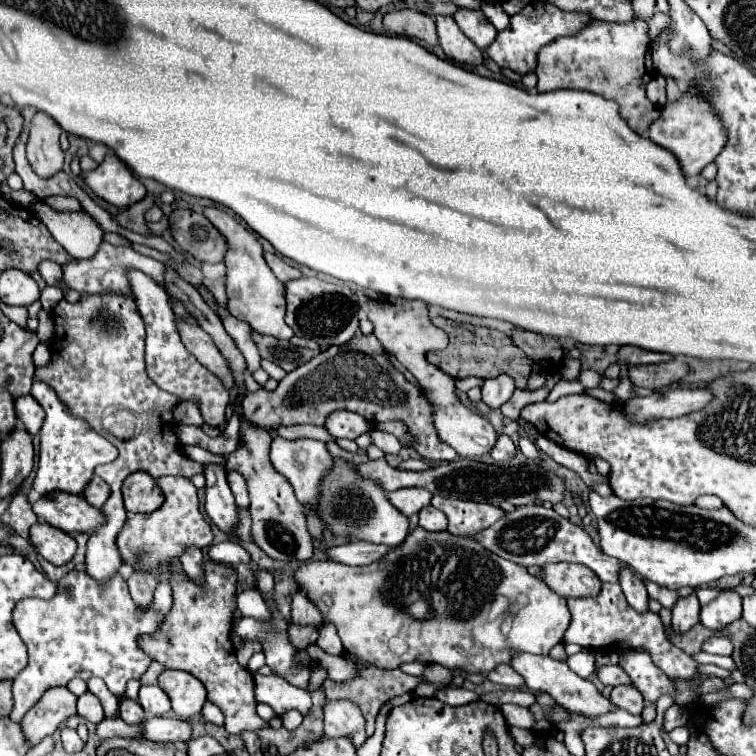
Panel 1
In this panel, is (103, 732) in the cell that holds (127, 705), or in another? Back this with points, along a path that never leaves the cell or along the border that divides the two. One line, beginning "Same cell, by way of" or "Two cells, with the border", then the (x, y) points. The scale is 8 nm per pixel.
Two cells, with the border (117, 716), (120, 719), (123, 719), (126, 723), (129, 723), (130, 725), (142, 724)

